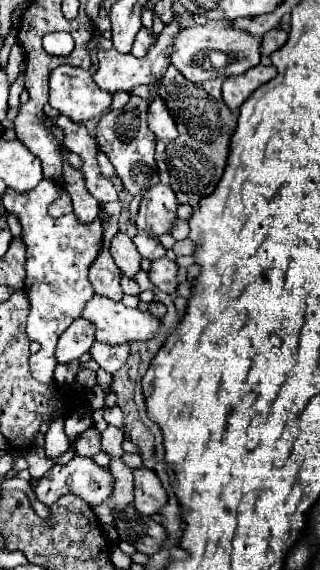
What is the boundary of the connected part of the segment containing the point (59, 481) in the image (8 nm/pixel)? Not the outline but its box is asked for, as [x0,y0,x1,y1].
[34,455,114,509]

